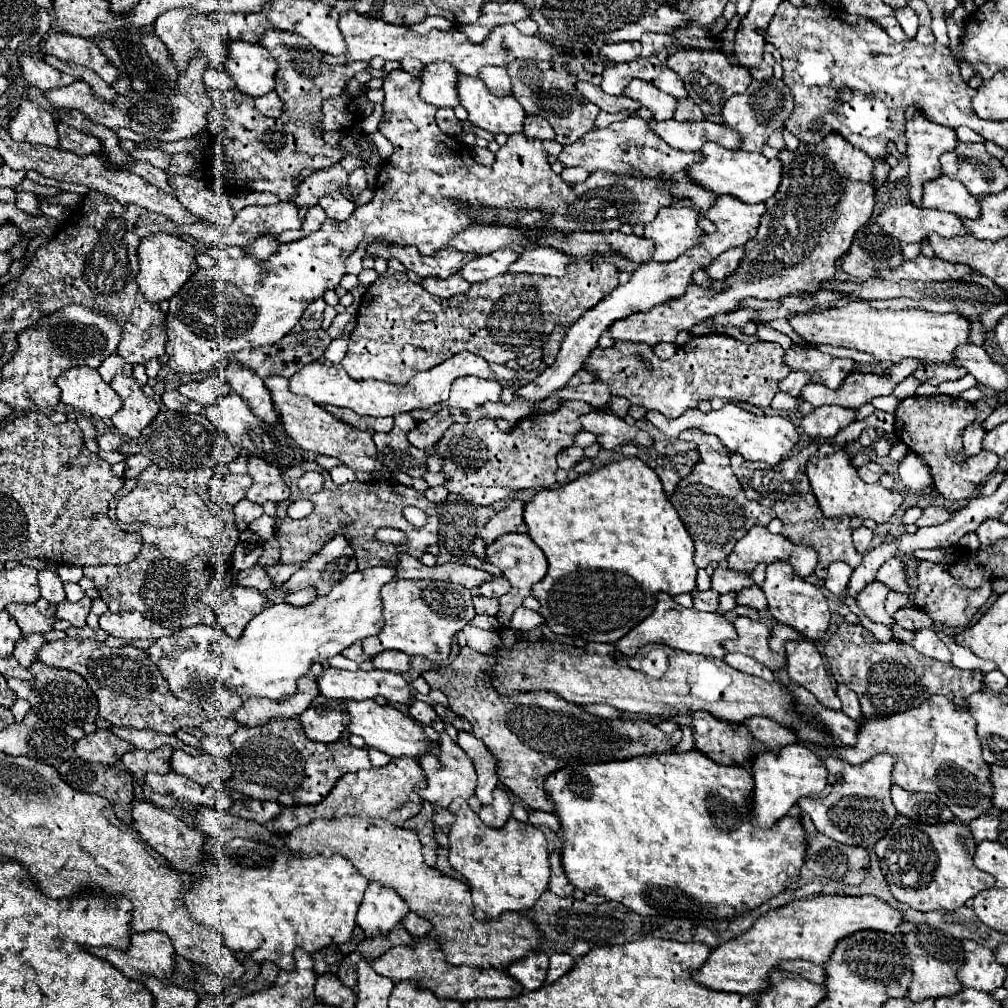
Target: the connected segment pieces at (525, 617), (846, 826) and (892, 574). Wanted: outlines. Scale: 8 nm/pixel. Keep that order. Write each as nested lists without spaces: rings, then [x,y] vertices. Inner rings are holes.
[[[519,607],[511,619],[511,627],[521,629],[521,631],[531,631],[531,629],[537,629],[541,625],[543,625],[543,617],[537,611],[529,611],[525,607]]]
[[[877,755],[875,759],[863,765],[843,763],[839,771],[841,781],[835,783],[829,795],[815,797],[815,799],[803,797],[799,799],[799,807],[805,813],[809,813],[819,833],[843,845],[857,845],[871,851],[873,845],[887,833],[887,829],[897,817],[895,805],[889,797],[889,787],[893,783],[891,781],[893,765],[895,765],[895,759],[891,759],[891,755]]]
[[[899,557],[887,559],[887,561],[879,567],[875,579],[877,579],[879,583],[883,583],[887,589],[895,591],[895,593],[909,593],[911,587],[909,587],[909,583],[907,583],[907,577],[905,577],[903,567],[905,567],[905,563],[903,563]]]

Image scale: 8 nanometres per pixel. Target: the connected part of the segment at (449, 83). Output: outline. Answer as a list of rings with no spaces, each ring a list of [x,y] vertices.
[[[431,63],[425,67],[425,73],[421,77],[421,99],[435,107],[457,107],[459,105],[459,93],[457,93],[457,81],[459,71],[451,67],[449,63]]]

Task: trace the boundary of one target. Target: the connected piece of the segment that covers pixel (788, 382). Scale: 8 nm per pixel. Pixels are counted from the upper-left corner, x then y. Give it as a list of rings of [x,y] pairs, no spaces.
[[[791,371],[781,383],[779,383],[779,391],[789,393],[791,397],[799,397],[801,389],[809,383],[809,375],[805,371]]]

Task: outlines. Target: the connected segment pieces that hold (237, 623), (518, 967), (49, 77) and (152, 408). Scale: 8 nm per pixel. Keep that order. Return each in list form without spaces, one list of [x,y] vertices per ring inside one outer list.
[[[209,583],[208,588],[203,589],[201,601],[213,609],[217,625],[229,637],[239,637],[245,625],[267,607],[267,595],[241,585],[231,585],[217,593]]]
[[[531,953],[507,967],[507,973],[515,977],[527,991],[535,991],[545,983],[549,969],[547,953]]]
[[[21,55],[21,57],[19,57],[19,63],[21,63],[21,69],[23,69],[25,79],[27,79],[31,85],[39,87],[41,91],[65,87],[65,85],[71,85],[71,83],[77,81],[75,77],[53,69],[51,65],[47,65],[47,63],[45,63],[43,59],[39,59],[39,57]]]
[[[115,375],[111,387],[123,401],[121,411],[111,417],[115,429],[127,439],[139,439],[141,431],[157,417],[159,405],[141,391],[133,377]]]

